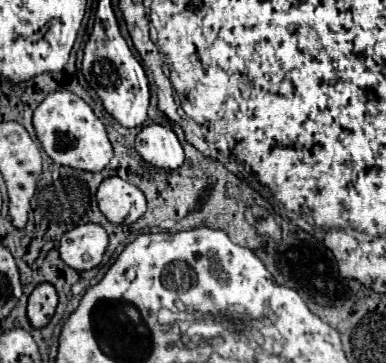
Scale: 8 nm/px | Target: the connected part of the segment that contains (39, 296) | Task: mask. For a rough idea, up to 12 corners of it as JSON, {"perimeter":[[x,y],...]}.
{"perimeter":[[38,285],[28,297],[34,329],[48,325],[58,305],[56,289]]}

